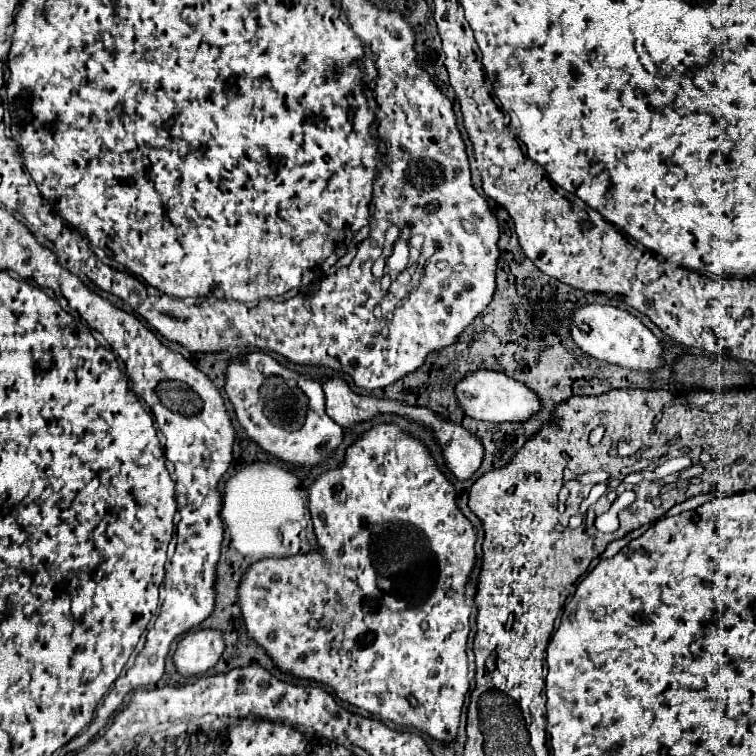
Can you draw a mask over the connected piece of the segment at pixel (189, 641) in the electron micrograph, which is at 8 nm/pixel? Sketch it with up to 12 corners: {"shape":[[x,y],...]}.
{"shape":[[218,630],[190,632],[172,656],[178,674],[210,670],[224,652]]}

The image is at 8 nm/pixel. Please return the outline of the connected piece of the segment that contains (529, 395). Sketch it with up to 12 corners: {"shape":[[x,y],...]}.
{"shape":[[502,372],[466,374],[454,394],[466,416],[524,422],[538,396]]}

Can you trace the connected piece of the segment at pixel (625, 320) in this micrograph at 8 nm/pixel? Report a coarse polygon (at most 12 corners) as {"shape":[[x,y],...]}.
{"shape":[[616,306],[570,316],[582,352],[634,370],[662,364],[658,338]]}

